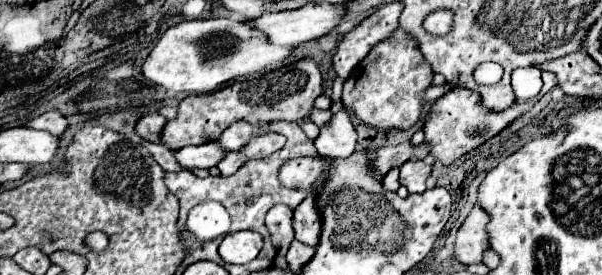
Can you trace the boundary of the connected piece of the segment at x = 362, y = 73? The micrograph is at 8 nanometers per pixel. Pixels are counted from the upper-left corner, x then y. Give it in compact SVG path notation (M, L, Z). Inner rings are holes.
M397 29L389 41L377 43L367 57L353 69L349 79L343 85L343 103L347 109L351 109L363 123L377 127L377 129L409 129L421 119L421 107L425 101L421 101L419 93L431 85L433 71L427 65L421 51L417 51L417 45L413 39L405 35L405 31Z

